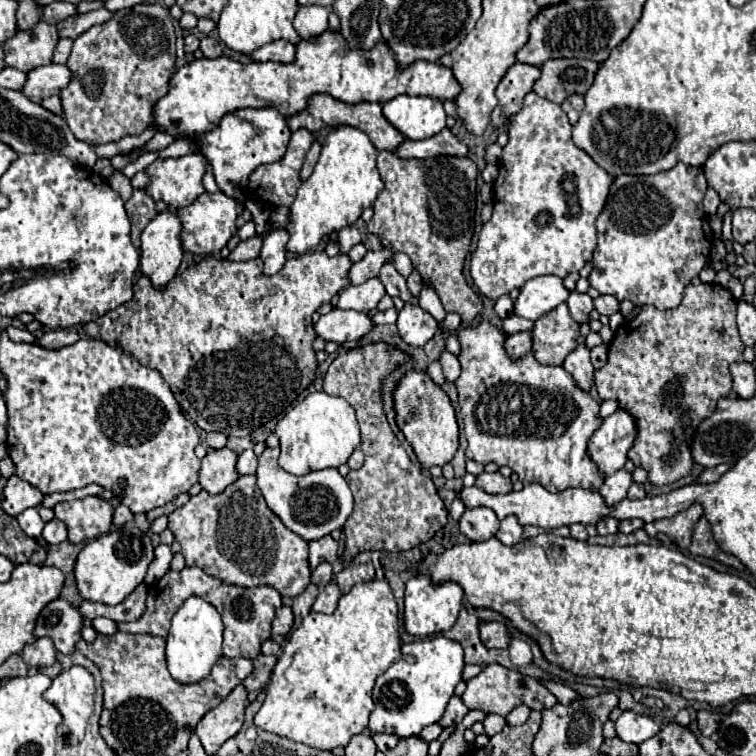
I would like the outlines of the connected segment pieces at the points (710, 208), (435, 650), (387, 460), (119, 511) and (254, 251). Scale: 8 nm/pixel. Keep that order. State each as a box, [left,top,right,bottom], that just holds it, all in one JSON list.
[[704,188,720,216],[368,636,464,738],[324,342,448,560],[112,504,134,526],[228,236,262,260]]

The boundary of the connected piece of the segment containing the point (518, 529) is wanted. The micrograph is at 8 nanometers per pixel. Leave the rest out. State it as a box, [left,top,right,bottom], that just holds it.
[496,516,522,546]

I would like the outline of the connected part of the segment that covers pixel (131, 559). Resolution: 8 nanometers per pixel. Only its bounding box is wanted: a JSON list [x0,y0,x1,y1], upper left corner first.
[74,528,154,606]

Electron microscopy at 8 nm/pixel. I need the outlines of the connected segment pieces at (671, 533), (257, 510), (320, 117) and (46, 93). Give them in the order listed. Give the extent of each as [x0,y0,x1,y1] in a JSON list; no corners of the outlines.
[[648,504,702,550],[168,476,310,596],[288,94,404,152],[22,64,72,104]]

